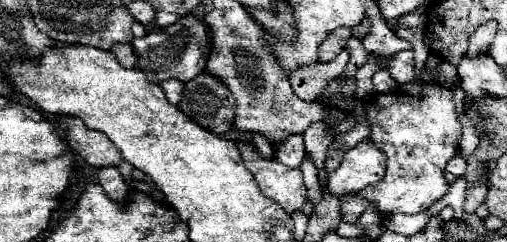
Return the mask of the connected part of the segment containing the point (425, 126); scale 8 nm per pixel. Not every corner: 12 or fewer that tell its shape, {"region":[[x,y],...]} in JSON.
{"region":[[452,90],[366,104],[386,176],[340,196],[342,220],[374,204],[418,214],[448,192],[460,144]]}

